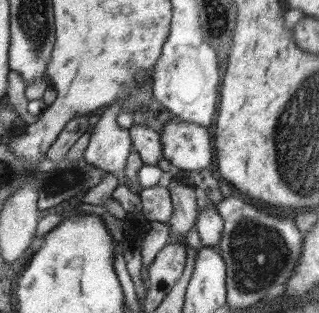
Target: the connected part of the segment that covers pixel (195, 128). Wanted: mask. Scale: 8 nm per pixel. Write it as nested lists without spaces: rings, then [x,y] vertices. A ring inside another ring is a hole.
[[[175,116],[161,125],[162,159],[170,162],[173,170],[200,171],[212,161],[212,147],[208,131],[196,123],[186,123]]]

